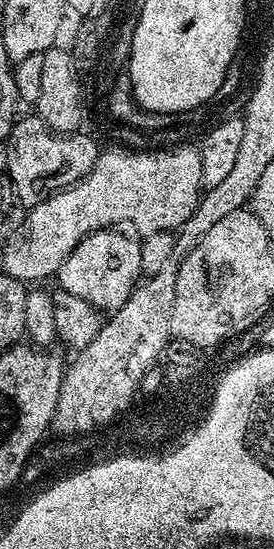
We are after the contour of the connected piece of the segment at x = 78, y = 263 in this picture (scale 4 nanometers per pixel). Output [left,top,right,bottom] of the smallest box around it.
[57,228,143,312]

